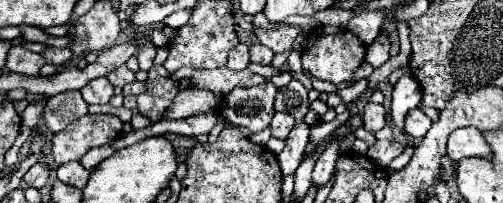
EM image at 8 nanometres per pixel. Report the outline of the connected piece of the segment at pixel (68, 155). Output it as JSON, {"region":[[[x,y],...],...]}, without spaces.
{"region":[[[91,115],[79,117],[69,123],[63,131],[53,137],[53,157],[55,163],[67,163],[73,159],[81,159],[89,149],[113,143],[121,135],[123,123],[113,115]]]}

